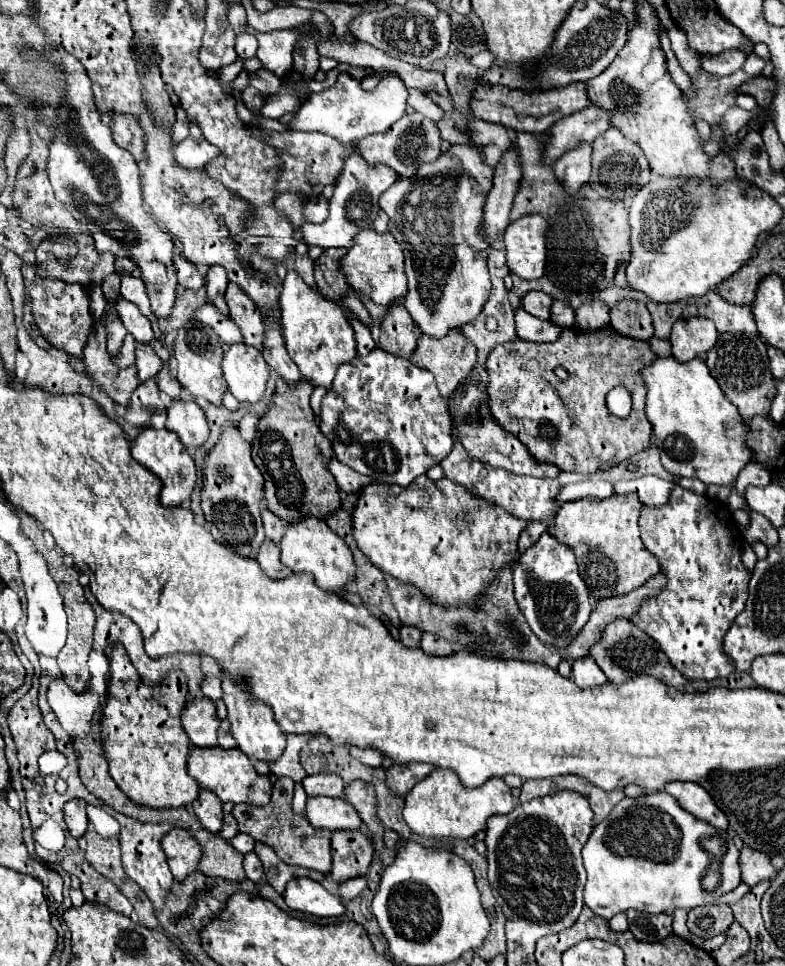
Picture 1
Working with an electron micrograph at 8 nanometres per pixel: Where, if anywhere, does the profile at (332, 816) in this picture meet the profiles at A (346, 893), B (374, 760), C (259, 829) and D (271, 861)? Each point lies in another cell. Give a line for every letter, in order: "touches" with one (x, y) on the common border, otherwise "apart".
A: apart
B: apart
C: touches (314, 825)
D: apart

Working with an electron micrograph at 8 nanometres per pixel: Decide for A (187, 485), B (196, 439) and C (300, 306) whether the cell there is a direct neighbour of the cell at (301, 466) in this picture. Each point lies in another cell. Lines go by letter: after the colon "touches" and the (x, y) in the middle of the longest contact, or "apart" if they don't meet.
A: apart
B: apart
C: touches (309, 381)

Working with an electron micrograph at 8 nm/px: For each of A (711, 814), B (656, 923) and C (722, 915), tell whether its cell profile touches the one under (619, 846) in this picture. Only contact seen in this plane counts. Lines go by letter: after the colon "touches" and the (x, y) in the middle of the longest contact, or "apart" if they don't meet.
A: touches (691, 813)
B: touches (648, 911)
C: touches (701, 905)

